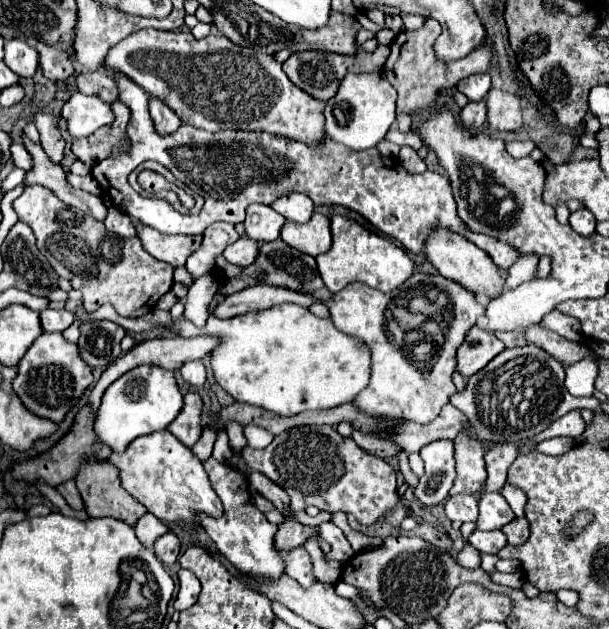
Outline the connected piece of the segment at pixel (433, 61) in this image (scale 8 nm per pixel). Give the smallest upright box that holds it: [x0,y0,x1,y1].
[384,20,492,114]

